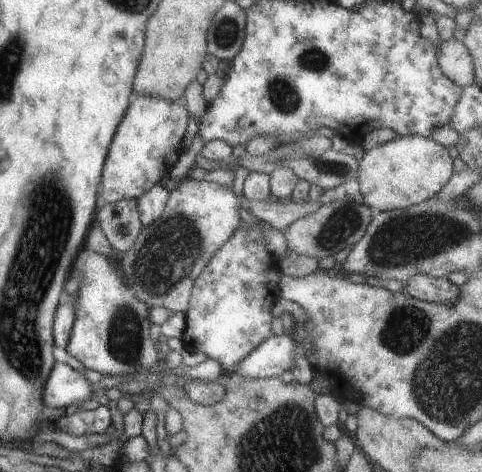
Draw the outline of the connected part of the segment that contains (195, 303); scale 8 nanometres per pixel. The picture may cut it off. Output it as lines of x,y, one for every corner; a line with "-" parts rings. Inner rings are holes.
257,219
256,224
253,227
247,227
241,221
239,226
235,229
232,237
220,246
220,249
214,254
214,257
208,262
208,265
202,270
202,273
196,278
194,287
191,291
191,298
189,299
189,306
185,311
186,327
182,334
181,341
184,347
188,350
202,351
208,358
215,359
220,362
222,373
226,374
232,372
238,365
238,362
245,356
248,355
253,349
256,349
264,340
271,337
271,323
272,323
272,312
270,310
273,306
277,306
279,303
279,281
281,280
281,273
279,271
279,261
275,256
268,252
265,242
262,241
261,230
262,225

